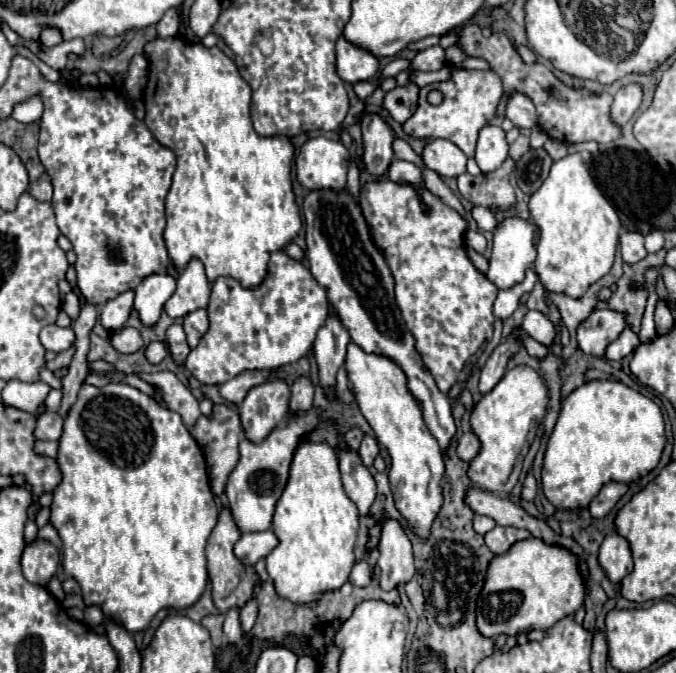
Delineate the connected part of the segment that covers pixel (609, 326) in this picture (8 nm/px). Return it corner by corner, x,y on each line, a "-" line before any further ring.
594,310
586,320
578,324
576,338
584,354
604,356
610,342
614,342
626,326
626,318
614,310

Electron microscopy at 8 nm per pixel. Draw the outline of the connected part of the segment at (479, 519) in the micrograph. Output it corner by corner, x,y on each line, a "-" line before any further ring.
480,514
474,516
472,524
474,524
474,530
476,530
478,534
486,534
488,530
492,530
492,528
496,526
496,522
494,522
492,518
488,518
488,516
480,516

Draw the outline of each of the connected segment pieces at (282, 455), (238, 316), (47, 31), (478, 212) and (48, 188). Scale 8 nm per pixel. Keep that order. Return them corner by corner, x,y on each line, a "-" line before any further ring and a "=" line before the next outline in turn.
312,408
304,414
298,414
296,418
290,416
284,426
278,426
276,430
272,430
272,434
260,444
252,444
248,440
240,442
240,462
230,474
226,484
228,506
240,532
260,532
270,528
274,506
288,482
288,468
290,468
296,444
300,442
302,436
306,436
310,430
314,430
320,424
318,414
320,410
=
284,250
270,252
268,276
256,288
244,288
238,280
220,276
212,284
210,304
208,304
208,332
200,338
200,344
186,358
186,370
198,378
202,384
224,384
244,370
262,370
262,368
280,368
292,362
298,362
306,356
316,340
316,332
324,326
328,318
328,296
326,290
314,280
312,272
298,260
290,258
=
44,26
40,32
40,38
38,38
38,42
44,46
58,46
62,40
64,40
62,32
54,26
=
478,206
478,208
472,210
472,214
474,214
474,218
476,218
480,230
490,230
490,232
492,232
492,230
498,228
498,220
496,220
496,216
494,216
488,208
=
44,174
44,176
40,176
36,182
32,182
30,194
32,194
36,200
50,202
50,200
52,200
52,182
50,182
50,178

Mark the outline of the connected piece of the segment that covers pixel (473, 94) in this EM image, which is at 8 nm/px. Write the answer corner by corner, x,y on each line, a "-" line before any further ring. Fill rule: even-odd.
452,68
452,78
446,82
428,84
420,90
418,96
418,108
416,112
402,124
404,132
418,140
436,140
446,138
452,144
456,144
468,158
474,158
476,152
476,140
482,126
486,126
494,116
498,102
502,100
504,86
498,74
494,72
482,72
482,70
466,70
466,68
-
430,90
440,90
444,94
442,104
432,106
428,104
426,96

